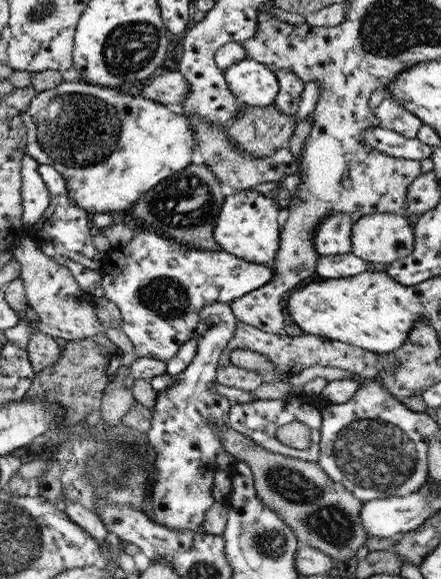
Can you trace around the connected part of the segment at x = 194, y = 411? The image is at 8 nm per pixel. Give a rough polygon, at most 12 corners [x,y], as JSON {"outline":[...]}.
{"outline":[[199,312],[198,347],[157,391],[151,517],[201,531],[232,402],[213,390],[238,319]]}

